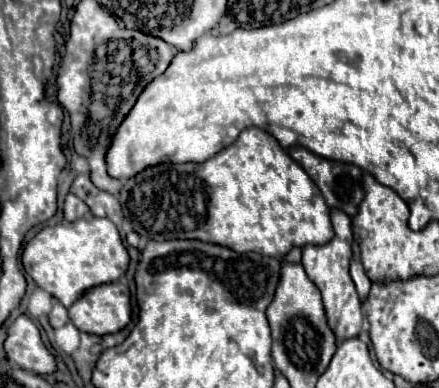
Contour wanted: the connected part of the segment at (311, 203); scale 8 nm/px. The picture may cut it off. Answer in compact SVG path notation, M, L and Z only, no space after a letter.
M246 128L238 140L202 164L158 164L146 168L126 180L120 192L120 202L130 212L134 230L150 240L194 238L226 246L234 252L258 252L272 258L284 258L294 246L326 244L334 236L330 210L320 188L302 170L290 154L260 128Z

